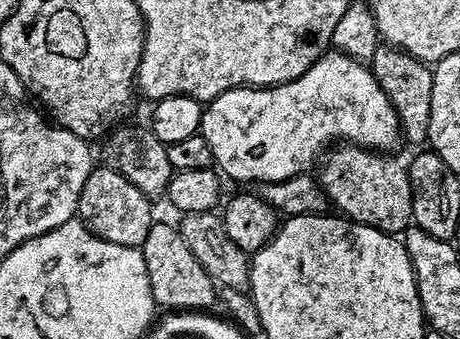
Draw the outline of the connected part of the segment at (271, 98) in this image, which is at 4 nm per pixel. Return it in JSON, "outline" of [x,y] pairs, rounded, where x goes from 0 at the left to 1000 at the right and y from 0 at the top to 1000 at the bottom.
{"outline":[[[750,150],[702,156],[670,209],[661,209],[661,221],[615,251],[487,268],[441,319],[435,389],[443,410],[452,410],[452,434],[461,434],[465,487],[493,525],[550,540],[615,534],[680,501],[683,472],[691,475],[720,422],[767,422],[800,442],[848,445],[870,416],[865,342],[843,280],[835,280],[822,251],[811,204]]]}

